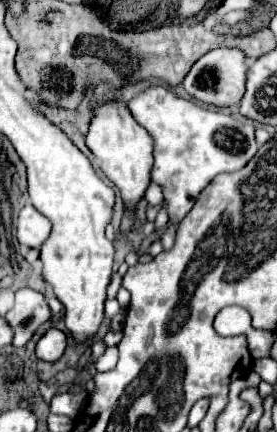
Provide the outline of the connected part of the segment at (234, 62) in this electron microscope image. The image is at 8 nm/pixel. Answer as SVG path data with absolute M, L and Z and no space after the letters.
M215 48L209 50L205 56L201 56L189 74L183 80L183 88L187 90L189 96L193 96L199 102L213 104L213 106L237 106L245 94L245 84L247 84L247 58L243 50L237 48Z

